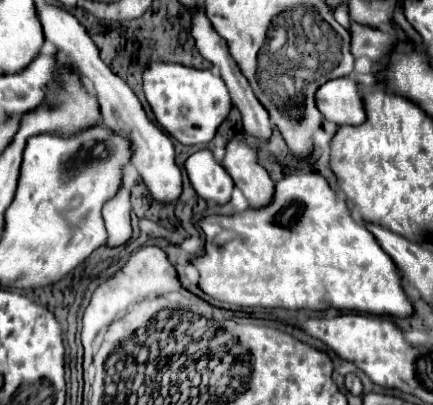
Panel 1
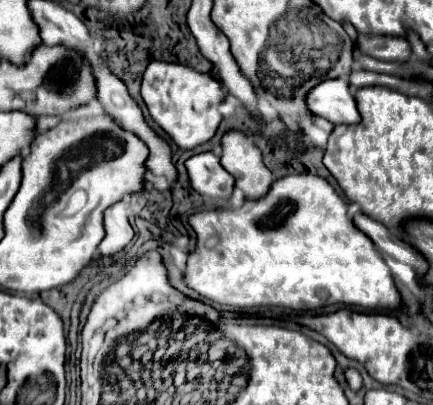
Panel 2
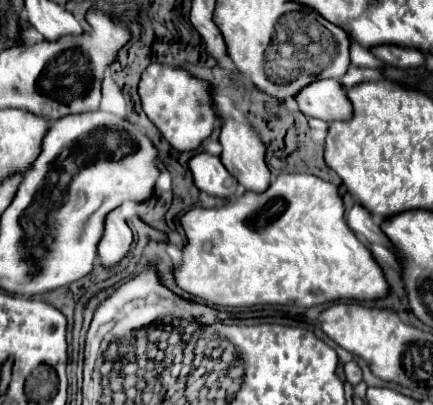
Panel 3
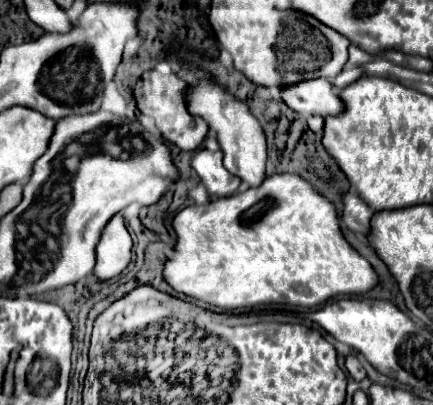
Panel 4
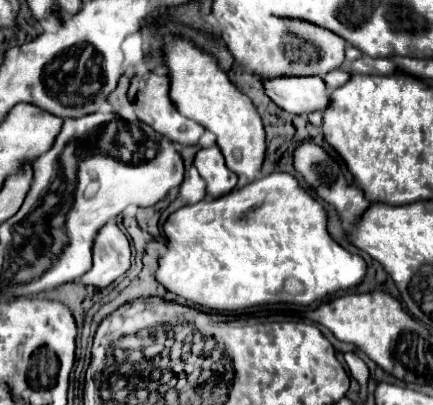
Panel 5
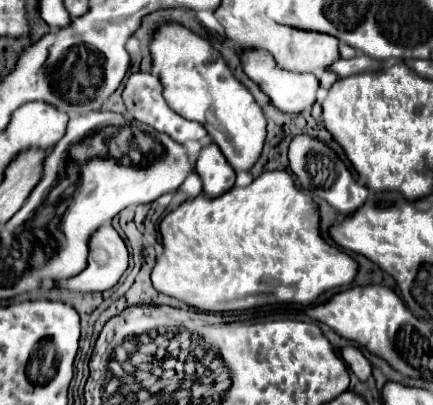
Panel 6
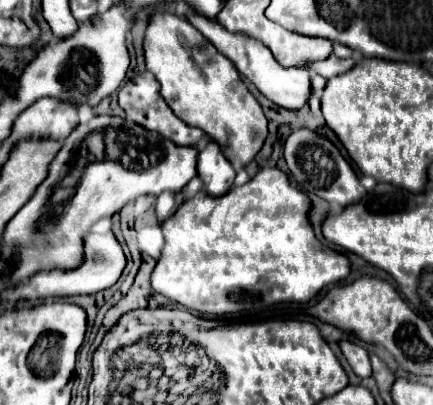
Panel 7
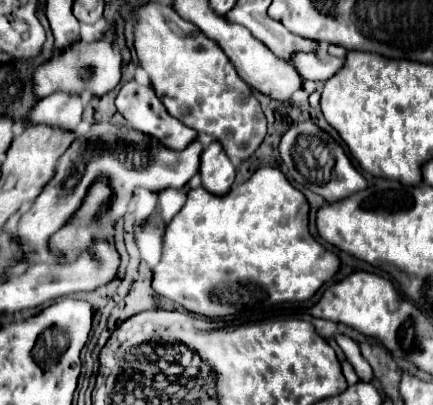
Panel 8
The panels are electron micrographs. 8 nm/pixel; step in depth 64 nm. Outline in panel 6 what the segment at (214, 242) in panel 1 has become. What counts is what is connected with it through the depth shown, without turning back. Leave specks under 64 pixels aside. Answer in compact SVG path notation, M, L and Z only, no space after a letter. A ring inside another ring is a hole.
M284 170L264 172L256 180L252 180L252 184L248 184L246 188L232 188L230 192L226 192L218 198L206 198L202 194L192 202L184 202L182 206L178 206L176 210L172 210L170 214L164 216L164 220L160 222L160 234L162 234L162 240L164 240L164 254L156 260L156 266L152 270L154 288L186 302L192 308L204 310L204 312L234 312L234 310L248 310L248 308L258 308L258 306L266 306L266 304L282 304L282 302L312 304L320 294L324 294L328 290L334 290L334 288L340 288L340 286L350 286L354 282L356 274L358 274L358 262L350 254L346 254L342 248L336 248L336 246L328 244L322 238L318 204L308 194L300 192L294 186L292 176Z

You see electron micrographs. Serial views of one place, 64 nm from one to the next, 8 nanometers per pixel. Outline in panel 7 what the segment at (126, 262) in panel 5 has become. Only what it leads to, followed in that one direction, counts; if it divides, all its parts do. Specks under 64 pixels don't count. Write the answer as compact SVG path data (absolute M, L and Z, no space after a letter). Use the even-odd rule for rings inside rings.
M114 232L88 234L84 238L84 262L80 268L70 270L70 272L60 272L60 270L38 272L20 288L4 292L2 298L10 302L16 298L32 300L32 298L54 298L54 296L74 296L74 294L96 294L96 292L102 292L102 290L114 286L118 282L118 278L122 276L124 268L126 268L126 256L124 256L124 250L122 250L120 242L116 240Z

